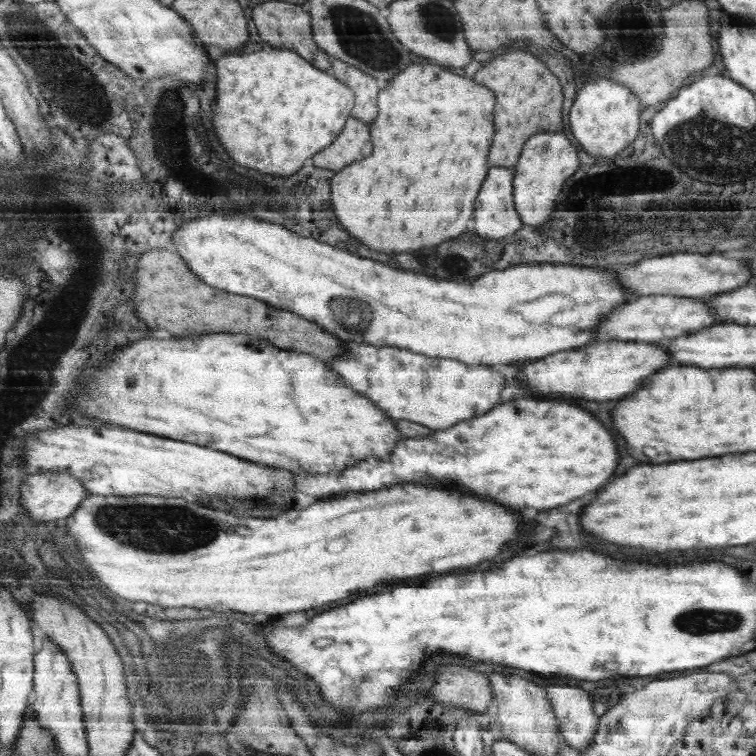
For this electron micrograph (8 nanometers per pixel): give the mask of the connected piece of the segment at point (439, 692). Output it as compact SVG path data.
M447 664L438 666L434 676L436 676L436 680L434 680L434 686L430 692L435 701L461 708L465 713L471 714L486 713L488 707L494 704L493 692L485 674L473 671L468 667Z

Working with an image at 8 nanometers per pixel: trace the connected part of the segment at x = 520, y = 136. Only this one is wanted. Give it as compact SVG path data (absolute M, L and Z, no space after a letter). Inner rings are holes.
M522 46L504 50L508 54L488 62L482 70L474 74L472 80L482 80L492 92L498 92L498 112L494 112L494 120L498 120L498 136L494 136L494 148L490 148L490 167L515 168L525 143L540 132L560 132L563 130L562 118L562 86L542 62L538 62L532 54L522 50Z

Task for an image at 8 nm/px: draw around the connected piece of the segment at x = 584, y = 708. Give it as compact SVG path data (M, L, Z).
M546 686L549 701L562 720L564 744L581 752L589 747L598 730L599 717L593 711L588 692L572 686Z

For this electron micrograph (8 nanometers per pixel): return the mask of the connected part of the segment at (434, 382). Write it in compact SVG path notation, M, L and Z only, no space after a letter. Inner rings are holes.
M342 344L345 354L330 360L328 366L346 380L346 385L358 388L362 396L370 396L374 404L382 404L390 416L412 420L432 430L446 430L460 420L482 416L498 404L498 386L506 388L502 374L486 365L468 366L456 359L429 357L390 345Z

